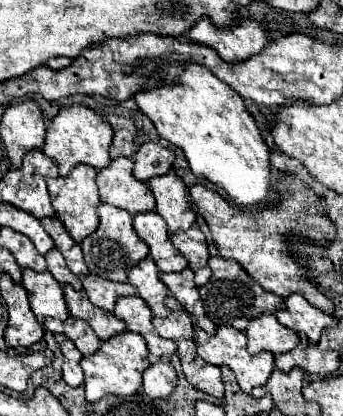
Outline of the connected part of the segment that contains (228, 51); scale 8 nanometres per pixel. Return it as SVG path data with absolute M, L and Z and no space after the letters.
M200 19L188 31L188 37L194 43L214 47L214 51L228 63L242 63L260 53L268 43L264 27L250 19L238 19L226 29L212 25L210 19Z

